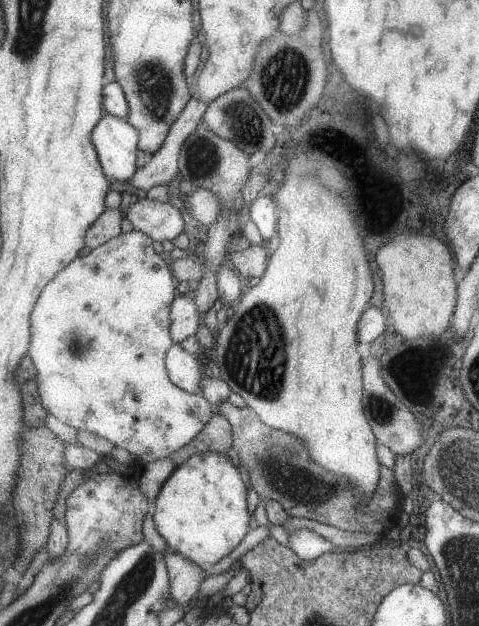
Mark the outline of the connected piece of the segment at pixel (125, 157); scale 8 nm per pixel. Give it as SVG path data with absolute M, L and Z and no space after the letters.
M106 113L93 131L93 144L109 181L132 180L138 160L140 132L128 119Z

